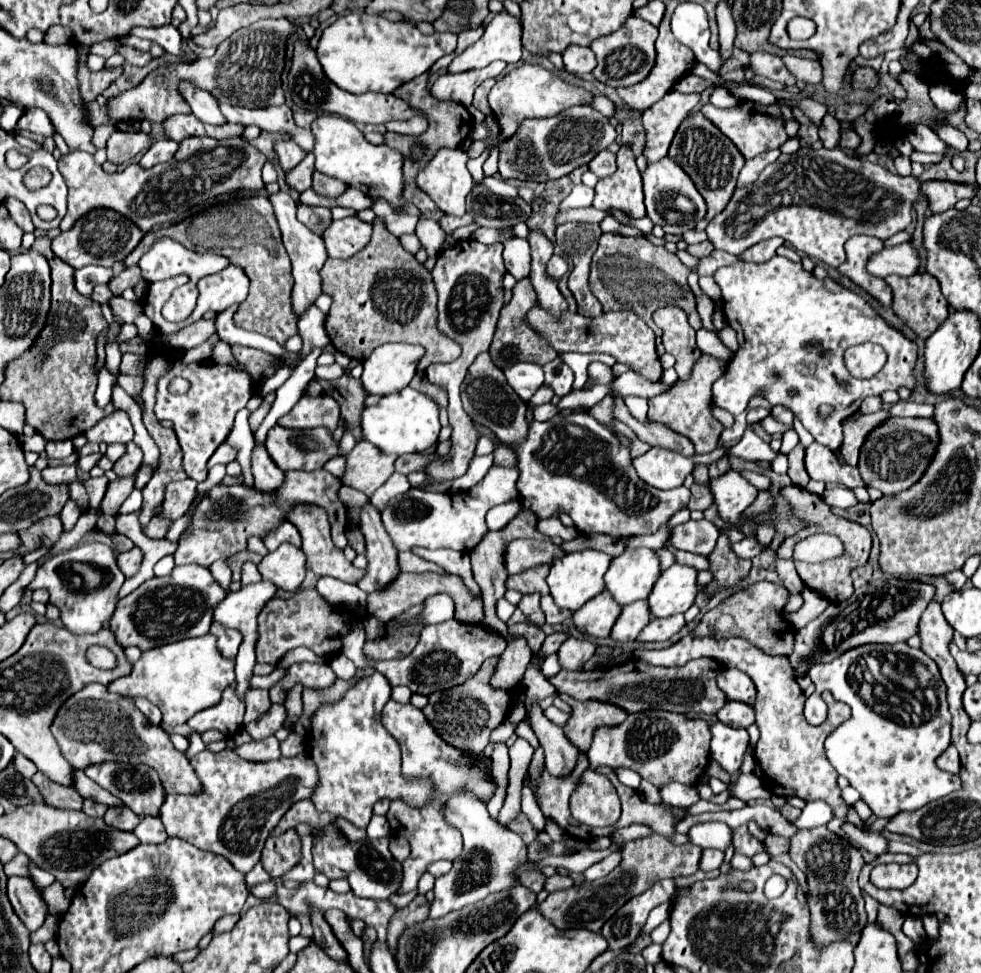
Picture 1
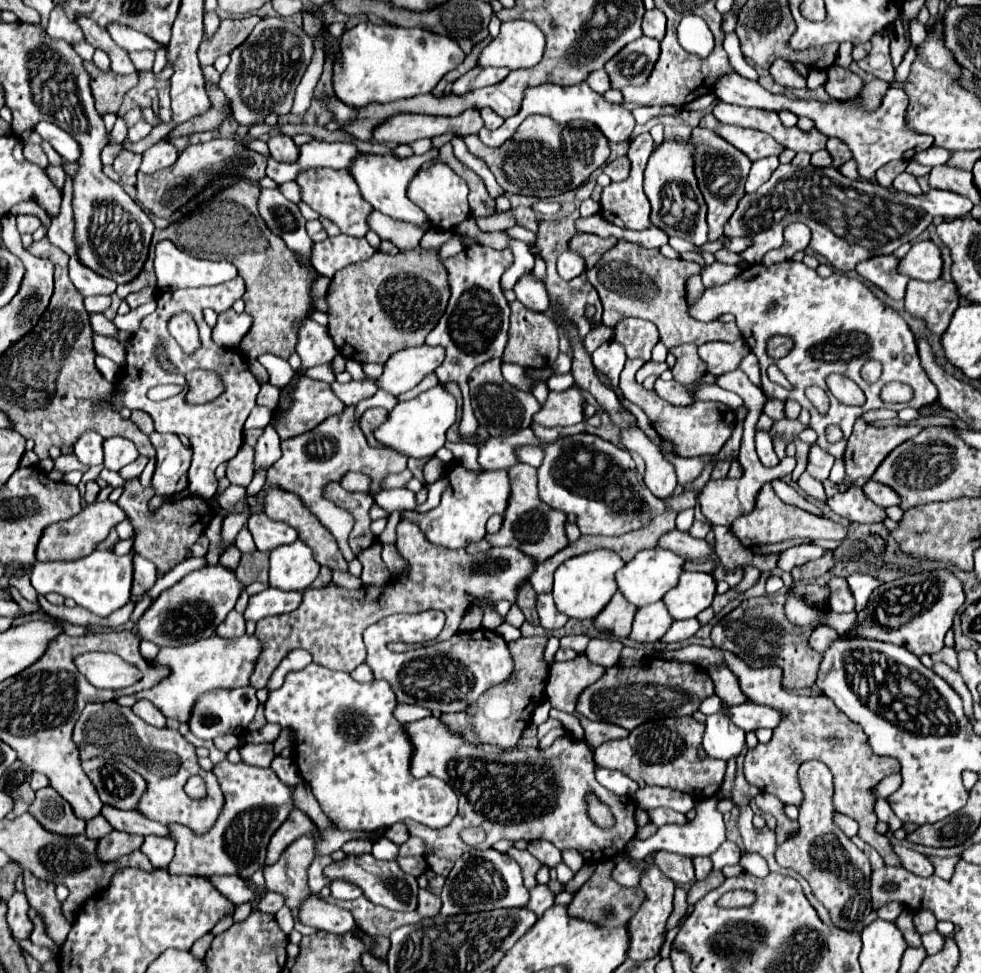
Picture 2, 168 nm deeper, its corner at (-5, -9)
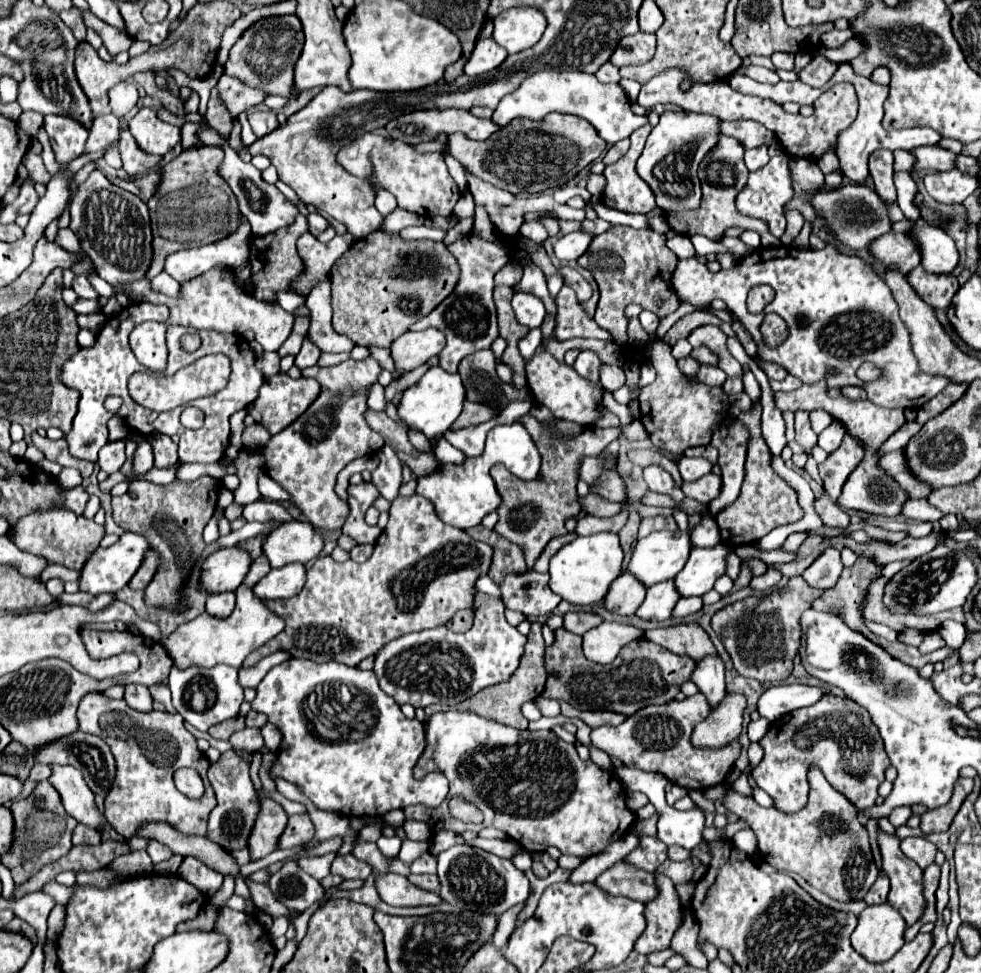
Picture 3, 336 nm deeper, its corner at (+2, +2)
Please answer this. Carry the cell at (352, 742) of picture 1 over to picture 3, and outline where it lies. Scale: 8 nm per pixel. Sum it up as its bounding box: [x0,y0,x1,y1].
[252,658,449,818]

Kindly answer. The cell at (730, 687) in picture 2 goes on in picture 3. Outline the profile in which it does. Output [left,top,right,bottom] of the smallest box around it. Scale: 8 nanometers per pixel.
[646,624,716,662]

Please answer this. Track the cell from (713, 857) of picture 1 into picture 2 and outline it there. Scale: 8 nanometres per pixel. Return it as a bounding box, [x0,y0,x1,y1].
[695,857,713,881]

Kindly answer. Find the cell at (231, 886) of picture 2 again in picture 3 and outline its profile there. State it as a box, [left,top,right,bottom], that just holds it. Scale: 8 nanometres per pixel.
[178,856,222,898]

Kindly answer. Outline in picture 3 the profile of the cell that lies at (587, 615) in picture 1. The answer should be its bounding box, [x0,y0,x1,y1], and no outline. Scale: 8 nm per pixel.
[606,572,646,616]

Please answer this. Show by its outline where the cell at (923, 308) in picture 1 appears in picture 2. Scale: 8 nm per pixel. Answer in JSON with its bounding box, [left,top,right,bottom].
[905,281,959,335]

